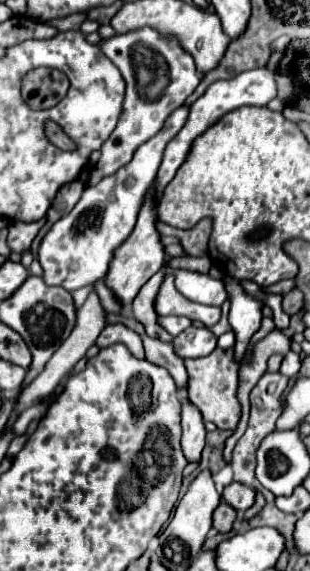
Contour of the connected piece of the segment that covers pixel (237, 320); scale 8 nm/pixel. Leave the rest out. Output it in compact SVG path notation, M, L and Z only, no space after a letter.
M225 277L225 289L229 293L229 299L231 299L231 313L229 313L229 323L235 331L235 337L237 337L237 343L235 343L235 357L241 359L243 353L245 353L245 347L251 339L251 335L259 329L261 325L261 307L263 303L253 299L251 295L247 295L243 291L243 287L231 279L231 277Z

